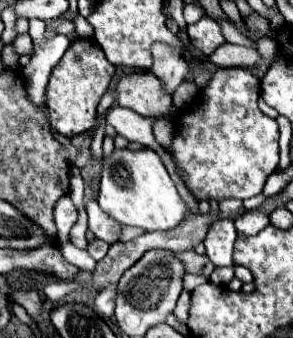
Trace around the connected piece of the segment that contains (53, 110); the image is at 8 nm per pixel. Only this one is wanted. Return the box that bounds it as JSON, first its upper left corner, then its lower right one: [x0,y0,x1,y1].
[46,40,116,138]

